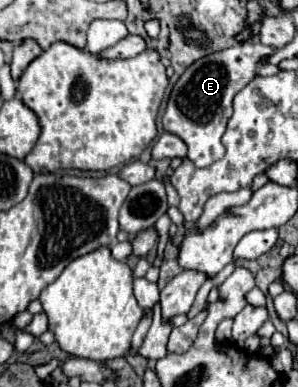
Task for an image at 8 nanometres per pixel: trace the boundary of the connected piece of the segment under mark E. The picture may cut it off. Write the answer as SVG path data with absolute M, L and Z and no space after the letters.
M243 43L223 51L215 51L195 61L175 83L165 115L163 127L169 133L179 135L189 147L187 159L197 167L207 167L211 161L223 157L225 149L221 137L225 133L227 121L233 113L233 97L257 75L257 65L261 59L267 59L275 53L275 49L263 43Z

